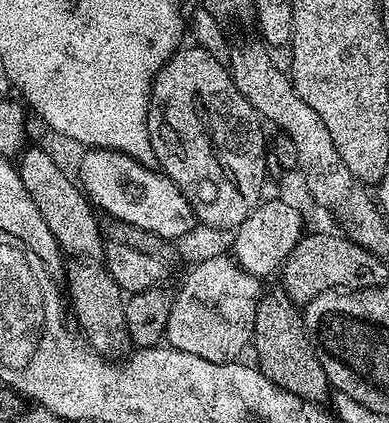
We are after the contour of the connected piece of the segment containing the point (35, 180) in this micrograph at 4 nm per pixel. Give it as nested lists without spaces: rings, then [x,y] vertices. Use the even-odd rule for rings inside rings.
[[[24,148],[17,157],[17,168],[25,191],[37,203],[41,219],[59,241],[60,250],[75,259],[95,259],[104,252],[105,238],[101,232],[101,221],[87,196],[79,188],[76,178],[71,177],[43,149]]]

